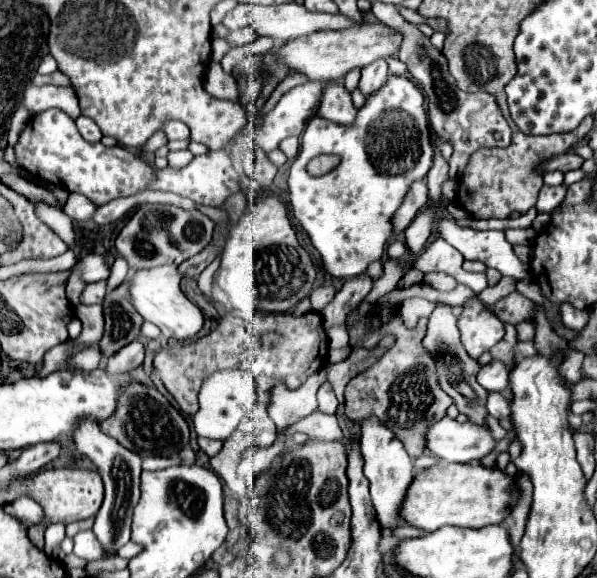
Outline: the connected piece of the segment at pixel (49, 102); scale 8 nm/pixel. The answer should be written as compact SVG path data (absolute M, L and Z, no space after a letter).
M30 84L22 104L30 112L30 116L36 116L48 108L60 108L70 118L80 116L78 98L72 86L34 86Z

